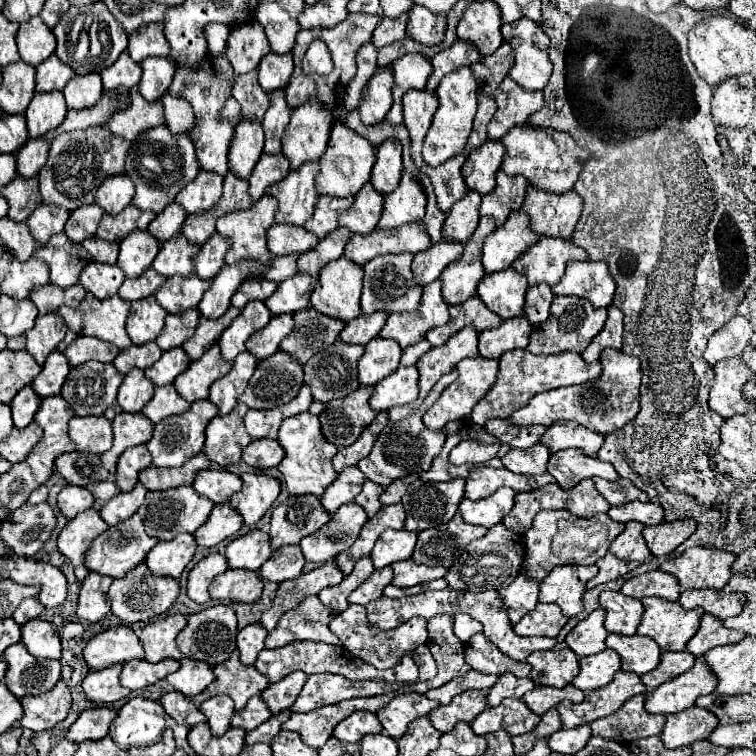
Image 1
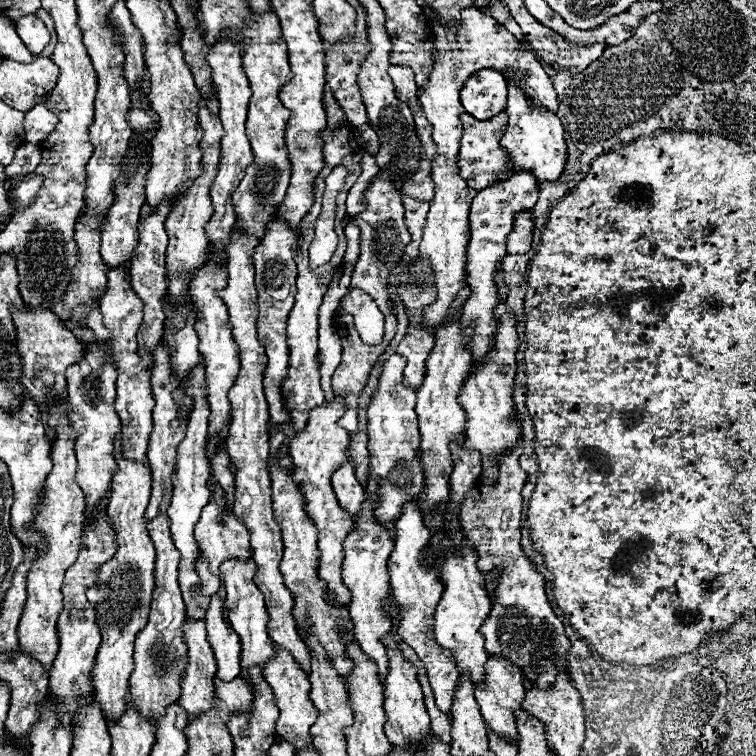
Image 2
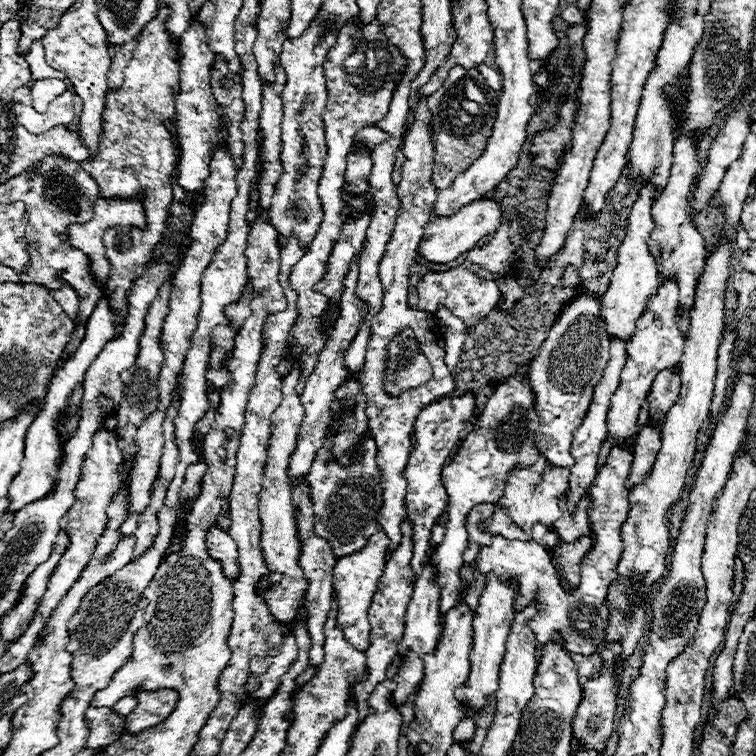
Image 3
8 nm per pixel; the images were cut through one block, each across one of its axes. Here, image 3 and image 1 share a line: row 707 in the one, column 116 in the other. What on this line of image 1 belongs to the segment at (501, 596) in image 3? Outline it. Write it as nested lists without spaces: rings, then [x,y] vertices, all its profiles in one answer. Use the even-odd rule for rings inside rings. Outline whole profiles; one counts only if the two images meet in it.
[[[136,446],[136,448],[128,448],[120,460],[118,460],[118,468],[116,468],[116,486],[122,492],[130,492],[134,488],[134,484],[138,482],[138,472],[148,468],[152,462],[146,446]]]

